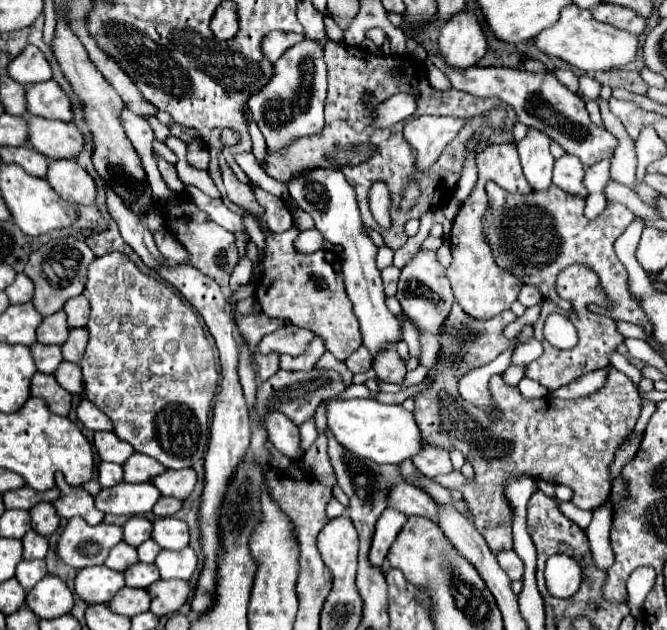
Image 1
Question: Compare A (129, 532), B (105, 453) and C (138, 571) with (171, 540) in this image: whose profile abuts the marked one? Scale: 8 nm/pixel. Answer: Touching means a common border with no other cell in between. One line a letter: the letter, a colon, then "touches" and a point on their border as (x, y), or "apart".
A: touches (151, 530)
B: apart
C: apart

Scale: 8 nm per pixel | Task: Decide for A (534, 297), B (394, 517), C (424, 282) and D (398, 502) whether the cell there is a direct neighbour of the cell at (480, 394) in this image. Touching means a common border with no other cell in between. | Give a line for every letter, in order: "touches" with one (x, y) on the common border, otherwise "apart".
A: apart
B: apart
C: apart
D: apart

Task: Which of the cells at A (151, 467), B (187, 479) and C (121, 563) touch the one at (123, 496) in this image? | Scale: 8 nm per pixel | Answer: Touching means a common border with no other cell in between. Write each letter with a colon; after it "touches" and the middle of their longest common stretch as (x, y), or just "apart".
A: touches (136, 482)
B: touches (155, 487)
C: apart

